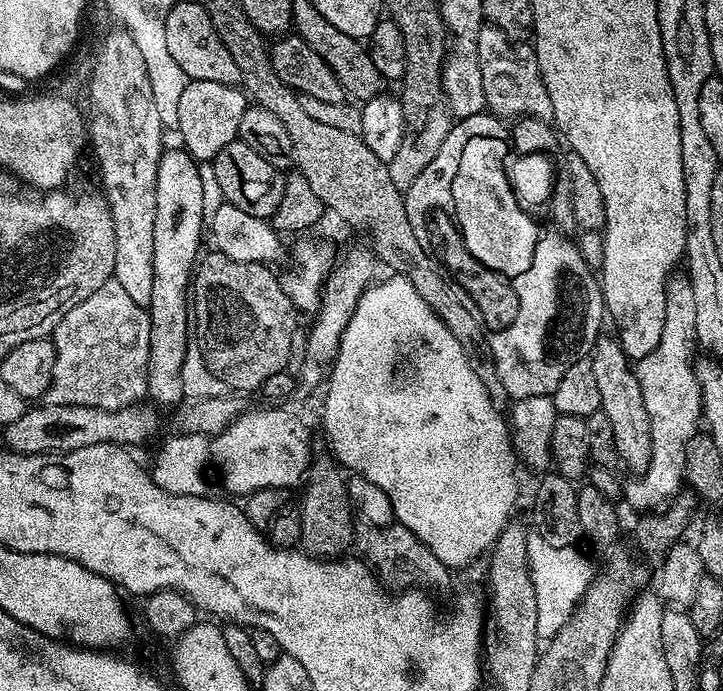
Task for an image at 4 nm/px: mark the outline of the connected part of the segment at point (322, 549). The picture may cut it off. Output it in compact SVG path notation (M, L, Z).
M317 455L308 468L306 483L298 503L300 506L300 538L299 547L309 556L317 558L340 558L348 547L354 544L354 528L352 532L353 507L348 497L348 481L341 465L331 455Z

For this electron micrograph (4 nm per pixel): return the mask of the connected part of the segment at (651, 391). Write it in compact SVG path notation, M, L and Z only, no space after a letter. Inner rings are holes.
M676 274L669 275L666 281L666 318L662 322L662 338L658 342L658 346L654 346L654 350L650 350L650 354L646 354L642 359L635 361L634 371L638 378L638 386L642 386L642 402L646 402L646 414L650 414L650 438L652 439L652 453L650 454L650 466L645 472L639 473L632 481L623 485L623 499L628 499L628 504L632 508L648 508L644 510L660 510L669 503L670 498L676 498L681 495L682 489L685 487L686 481L684 479L684 467L686 466L686 448L688 441L693 436L697 435L698 428L696 423L699 425L702 420L702 409L700 407L700 387L698 386L698 378L696 377L696 369L693 364L694 355L692 356L692 346L694 347L694 333L696 330L696 303L694 302L694 290L692 284L688 280L687 275Z

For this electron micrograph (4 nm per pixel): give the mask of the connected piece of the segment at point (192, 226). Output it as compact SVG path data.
M169 147L158 162L158 210L154 210L154 287L146 306L150 318L148 355L148 394L153 405L176 404L184 396L184 359L190 343L190 285L201 255L200 235L206 232L206 213L202 206L202 178L197 161L183 147Z

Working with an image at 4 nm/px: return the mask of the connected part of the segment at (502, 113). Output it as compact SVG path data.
M484 26L478 34L478 66L482 66L482 90L487 111L501 118L529 116L552 120L550 94L546 94L546 86L542 82L535 47L511 40L502 34L502 30Z

